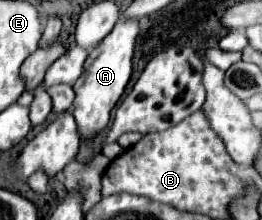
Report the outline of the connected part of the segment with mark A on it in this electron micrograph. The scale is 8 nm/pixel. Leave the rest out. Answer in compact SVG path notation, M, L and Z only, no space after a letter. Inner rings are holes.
M123 19L117 21L113 31L99 43L95 49L89 51L89 57L85 61L85 71L83 75L75 81L75 101L73 101L73 117L77 121L81 139L93 137L99 133L103 127L107 127L111 119L111 109L123 95L131 73L133 73L133 53L135 53L135 43L139 37L139 19Z

